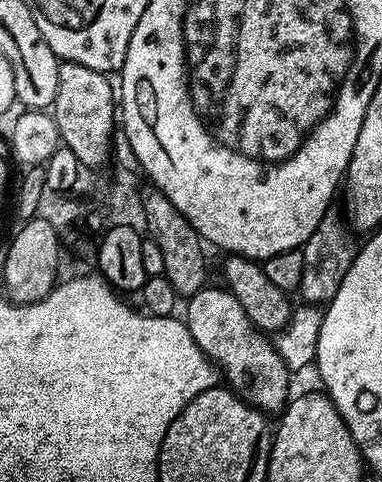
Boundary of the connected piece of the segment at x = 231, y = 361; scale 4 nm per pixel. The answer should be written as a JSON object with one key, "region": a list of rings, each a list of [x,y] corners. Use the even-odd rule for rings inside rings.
{"region":[[[211,286],[198,291],[186,302],[186,325],[190,336],[194,336],[194,344],[198,344],[216,367],[223,385],[237,398],[265,415],[282,415],[290,401],[290,371],[276,350],[275,341],[253,324],[246,308],[238,304],[231,290]]]}

